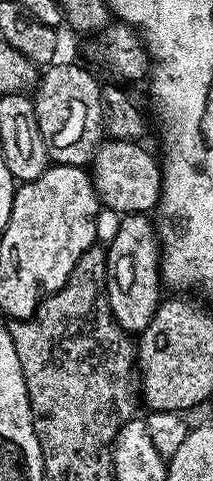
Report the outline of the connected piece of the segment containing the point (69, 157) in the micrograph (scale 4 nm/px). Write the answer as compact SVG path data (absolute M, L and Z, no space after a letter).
M55 62L43 72L46 73L37 77L32 99L46 152L55 164L77 168L89 165L94 159L94 151L104 139L102 84L78 64Z

